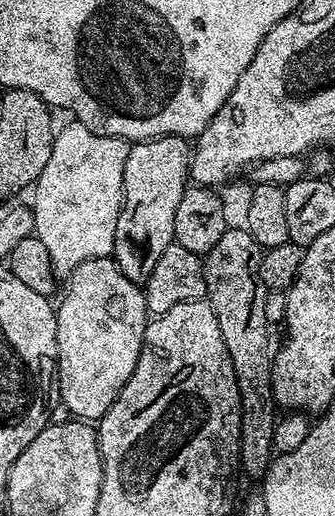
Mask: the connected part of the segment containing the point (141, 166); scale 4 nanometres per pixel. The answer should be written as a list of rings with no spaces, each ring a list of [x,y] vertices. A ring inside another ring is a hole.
[[[162,136],[129,145],[124,169],[124,203],[114,228],[114,248],[111,252],[126,280],[137,284],[147,282],[162,252],[175,243],[174,215],[178,213],[178,204],[189,186],[189,139]]]

